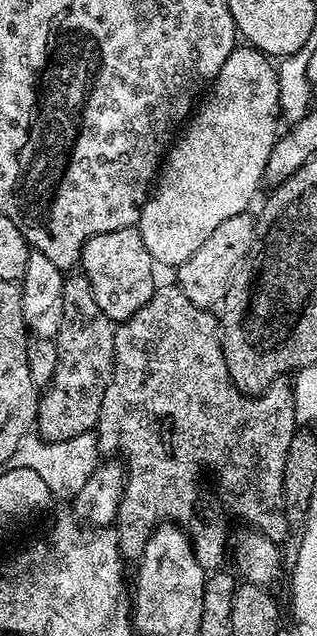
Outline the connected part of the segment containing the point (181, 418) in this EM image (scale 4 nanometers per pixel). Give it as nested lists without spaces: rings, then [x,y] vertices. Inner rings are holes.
[[[176,283],[169,285],[158,284],[153,290],[151,299],[131,315],[131,319],[120,322],[114,328],[113,338],[115,347],[113,348],[113,377],[105,382],[105,394],[103,395],[103,407],[97,420],[96,434],[100,452],[105,455],[113,455],[118,449],[122,453],[125,466],[125,489],[122,491],[117,508],[117,520],[115,522],[115,532],[117,534],[117,545],[121,548],[122,558],[140,558],[143,547],[147,547],[147,539],[157,530],[157,526],[162,523],[176,523],[181,526],[189,535],[189,541],[195,551],[195,559],[199,559],[199,567],[207,571],[221,571],[227,565],[227,533],[225,537],[225,525],[221,521],[212,521],[205,517],[201,510],[201,477],[197,472],[200,469],[210,469],[213,472],[213,481],[217,484],[217,493],[221,496],[221,501],[241,520],[248,528],[259,531],[271,541],[284,542],[289,536],[287,519],[283,511],[283,463],[287,463],[287,447],[291,447],[291,439],[294,433],[298,432],[299,422],[295,415],[295,403],[293,402],[293,386],[288,380],[273,381],[259,395],[246,395],[240,393],[235,386],[231,375],[227,371],[227,363],[223,359],[223,347],[221,346],[221,334],[219,332],[219,321],[210,310],[195,307],[187,295]]]

